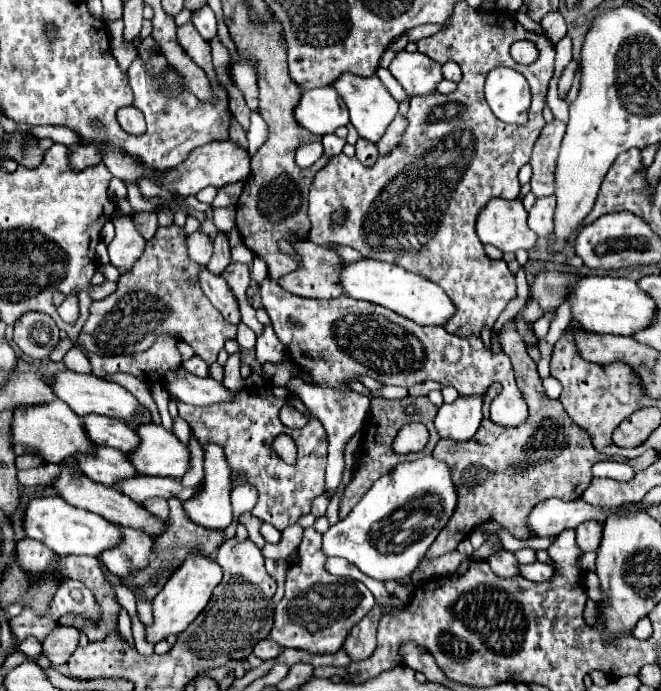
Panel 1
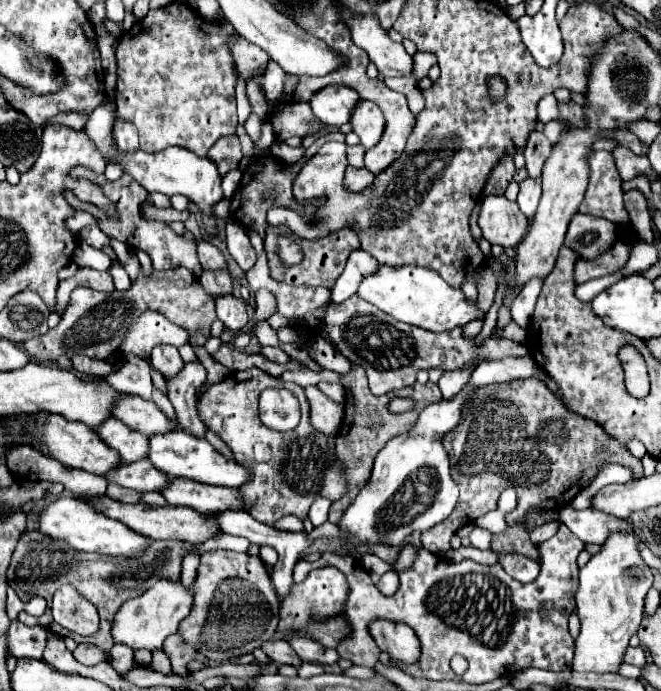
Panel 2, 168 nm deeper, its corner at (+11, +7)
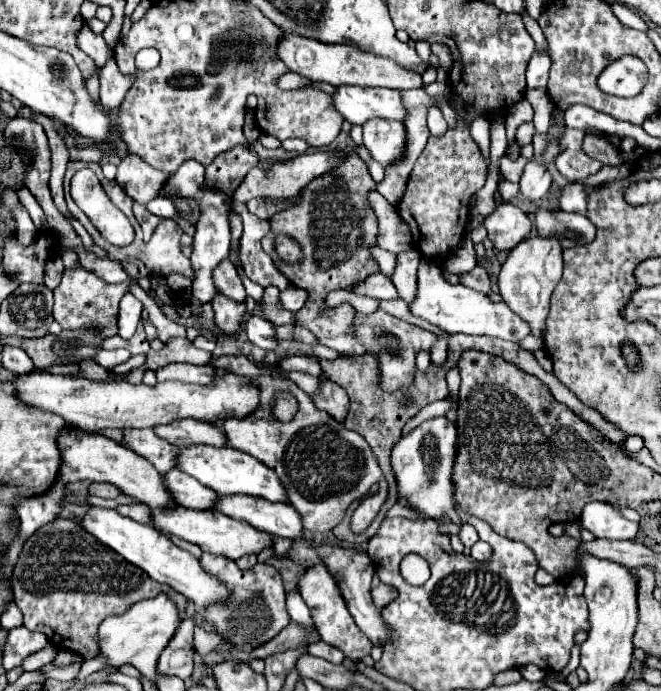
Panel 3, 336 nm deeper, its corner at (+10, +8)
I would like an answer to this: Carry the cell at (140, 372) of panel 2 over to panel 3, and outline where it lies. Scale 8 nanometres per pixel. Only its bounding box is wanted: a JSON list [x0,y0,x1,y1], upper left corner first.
[118,294,142,340]

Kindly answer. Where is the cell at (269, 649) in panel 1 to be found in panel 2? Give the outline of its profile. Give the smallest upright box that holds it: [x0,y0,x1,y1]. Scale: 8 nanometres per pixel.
[263,641,303,667]

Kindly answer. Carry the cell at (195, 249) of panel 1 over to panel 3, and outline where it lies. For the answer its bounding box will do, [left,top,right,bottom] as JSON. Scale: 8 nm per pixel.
[214,258,246,302]

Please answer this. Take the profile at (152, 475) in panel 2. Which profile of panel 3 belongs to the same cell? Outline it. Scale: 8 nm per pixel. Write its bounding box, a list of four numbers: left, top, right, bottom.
[162,468,216,510]

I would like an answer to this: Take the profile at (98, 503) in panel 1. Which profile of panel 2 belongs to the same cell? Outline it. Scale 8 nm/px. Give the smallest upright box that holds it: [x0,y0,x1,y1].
[89,495,221,543]

